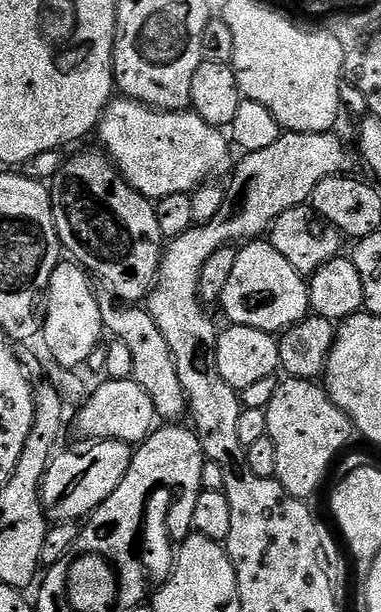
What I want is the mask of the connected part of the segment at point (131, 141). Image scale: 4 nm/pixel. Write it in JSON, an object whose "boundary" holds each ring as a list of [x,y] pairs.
{"boundary":[[[128,98],[114,99],[105,109],[99,125],[100,132],[101,140],[105,143],[104,151],[116,164],[118,172],[136,192],[154,202],[167,198],[167,194],[196,192],[210,179],[209,171],[217,172],[228,162],[229,148],[231,149],[226,133],[220,128],[212,128],[207,122],[203,122],[203,118],[199,118],[192,110],[166,112]]]}

